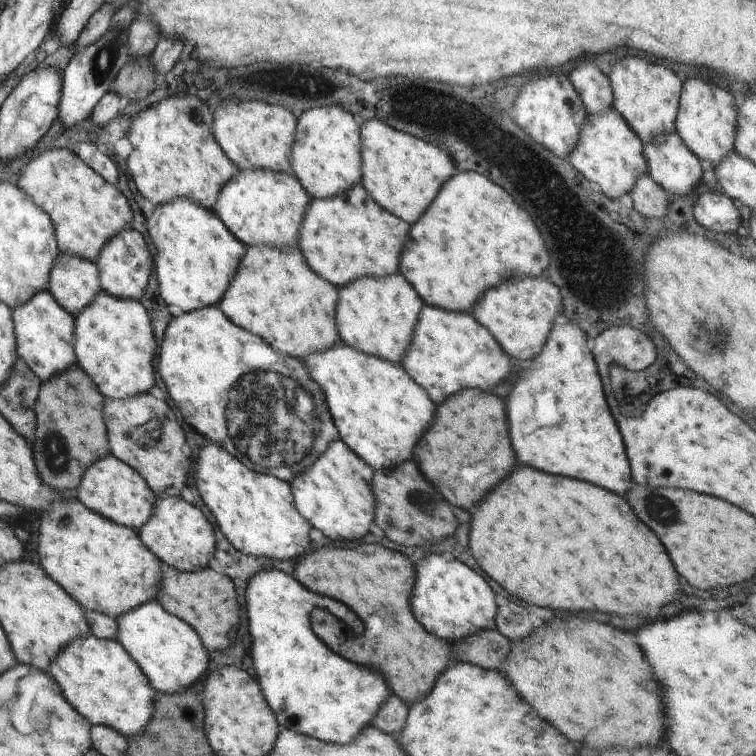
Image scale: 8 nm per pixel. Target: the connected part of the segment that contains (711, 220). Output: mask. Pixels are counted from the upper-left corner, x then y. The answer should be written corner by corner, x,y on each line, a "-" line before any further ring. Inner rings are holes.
720,188
704,192
694,204
694,218
698,224
716,232
737,232
742,224
735,202
726,196

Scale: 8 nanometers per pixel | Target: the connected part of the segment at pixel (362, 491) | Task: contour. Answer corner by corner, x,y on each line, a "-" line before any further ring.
340,440
296,478
288,481
298,512
332,540
360,540
375,520
376,497
372,492
373,468

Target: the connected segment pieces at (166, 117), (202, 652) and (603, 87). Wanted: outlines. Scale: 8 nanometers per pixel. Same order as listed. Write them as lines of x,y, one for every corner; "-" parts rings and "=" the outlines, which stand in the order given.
167,97
159,104
137,114
128,136
133,146
130,156
123,161
128,177
133,179
136,190
154,206
171,203
174,199
190,199
201,207
213,209
222,187
232,180
239,168
224,154
213,135
213,116
198,98
=
157,601
142,606
115,618
117,640
140,667
153,688
161,693
176,694
190,687
200,678
210,663
208,650
198,633
181,618
166,612
=
578,60
575,65
576,70
572,70
568,78
580,95
587,114
596,116
612,108
614,97
611,80
592,60

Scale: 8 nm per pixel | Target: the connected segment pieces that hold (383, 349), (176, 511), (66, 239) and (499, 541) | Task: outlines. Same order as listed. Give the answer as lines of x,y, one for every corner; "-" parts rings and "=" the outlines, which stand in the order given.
400,272
387,277
364,277
339,288
335,319
339,341
357,351
400,364
411,346
423,300
=
181,496
156,499
151,519
138,530
140,540
162,563
182,571
202,571
208,568
216,552
213,526
199,507
184,501
=
38,144
36,152
30,156
30,164
26,166
17,186
28,193
28,196
39,206
52,221
55,237
60,253
68,253
90,262
97,261
103,246
122,231
132,226
132,211
128,201
116,186
106,182
97,172
94,172
76,153
69,149
55,149
51,146
42,148
=
520,466
492,496
480,504
470,532
470,550
482,570
506,592
534,606
554,610
604,610
614,616
656,618
660,608
682,594
678,574
656,538
620,496
572,478
552,476

